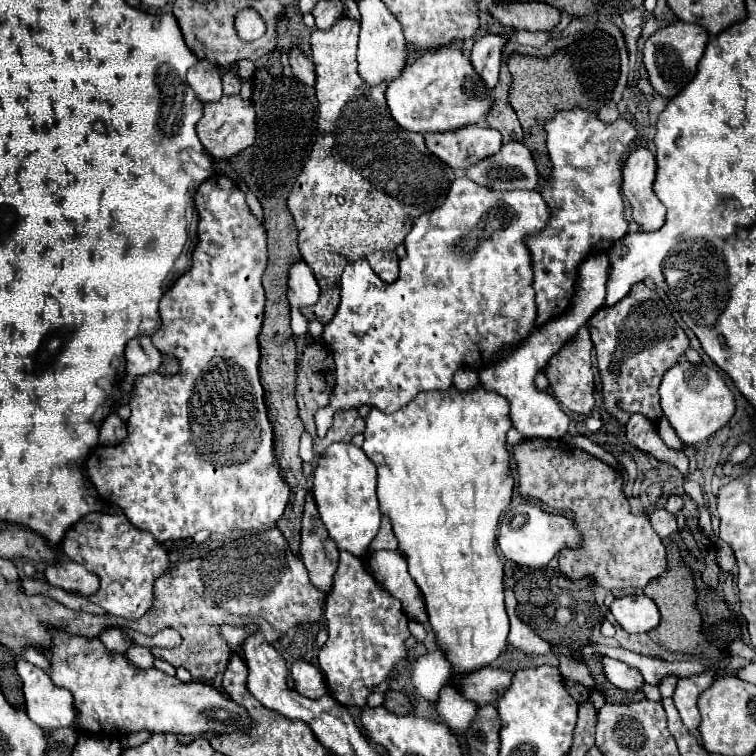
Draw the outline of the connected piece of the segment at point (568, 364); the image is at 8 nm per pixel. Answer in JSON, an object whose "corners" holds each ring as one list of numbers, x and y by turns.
{"corners":[[583,325,579,329,579,333,569,343,565,343,565,347,561,347,561,351,557,355,553,355,553,359,549,359,549,363,545,367,545,375,549,379,553,397,561,403,563,409,579,413,579,415,589,415,589,411,595,405,595,399,593,399,595,379,593,379,593,371,591,371,591,349,593,349,593,343,591,343,589,331]]}

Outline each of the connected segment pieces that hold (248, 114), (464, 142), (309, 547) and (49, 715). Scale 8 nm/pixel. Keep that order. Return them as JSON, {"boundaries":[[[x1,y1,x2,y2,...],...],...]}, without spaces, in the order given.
{"boundaries":[[[223,95,217,103,205,103,203,119,197,123,199,139,213,159,229,159,255,141,255,109,239,95]],[[485,125,423,137,429,151,453,169,469,169,501,149,501,133]],[[307,495,301,525,301,559,309,571,309,579,317,589,329,593,339,565,339,549,329,535,325,535,325,527,317,515,311,495]],[[17,661,15,669,23,681,27,715,33,723,45,731,59,727,77,729,77,709,67,689,53,685,43,669,27,661]]]}

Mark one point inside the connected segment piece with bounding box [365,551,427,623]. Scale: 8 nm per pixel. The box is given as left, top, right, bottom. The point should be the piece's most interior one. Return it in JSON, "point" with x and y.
{"point":[389,568]}

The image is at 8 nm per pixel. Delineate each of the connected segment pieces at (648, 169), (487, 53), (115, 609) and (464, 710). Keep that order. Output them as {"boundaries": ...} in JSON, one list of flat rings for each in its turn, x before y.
{"boundaries":[[[647,147,633,149,623,165,623,193,631,203,635,223,643,231,661,229,665,223,665,207,651,189,655,171,655,155]],[[487,33,479,37,473,45,471,63,489,87,497,85,499,69,501,69,501,55,503,55,505,45,507,45,507,37,499,33]],[[89,513,65,533,61,547,71,561,85,563,85,567,99,577,97,593,87,599,107,613,129,621,143,617,147,609,151,609,153,583,171,569,169,551,151,533,135,527,125,515]],[[443,687,441,701,435,703,437,713,441,719,451,727,451,731,465,741,465,727,473,721,473,715,477,713,477,705,469,703,467,699,461,699,461,695,455,695,453,687]]]}

